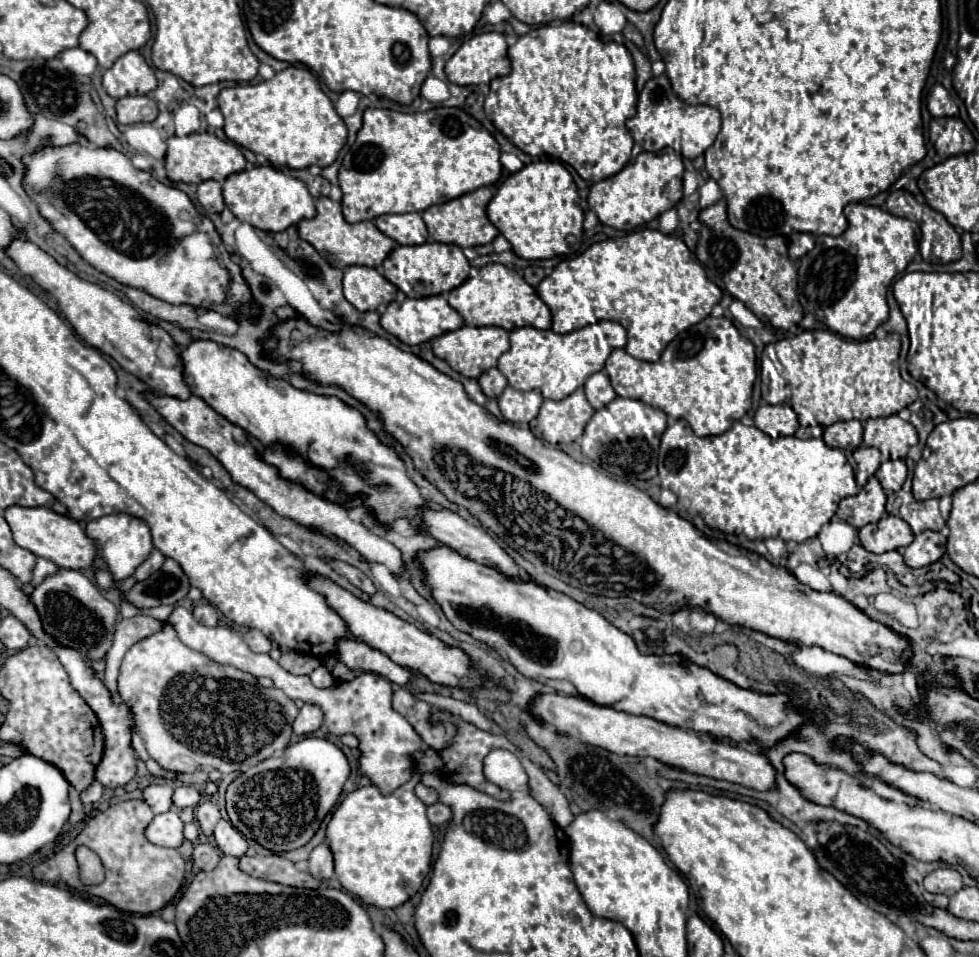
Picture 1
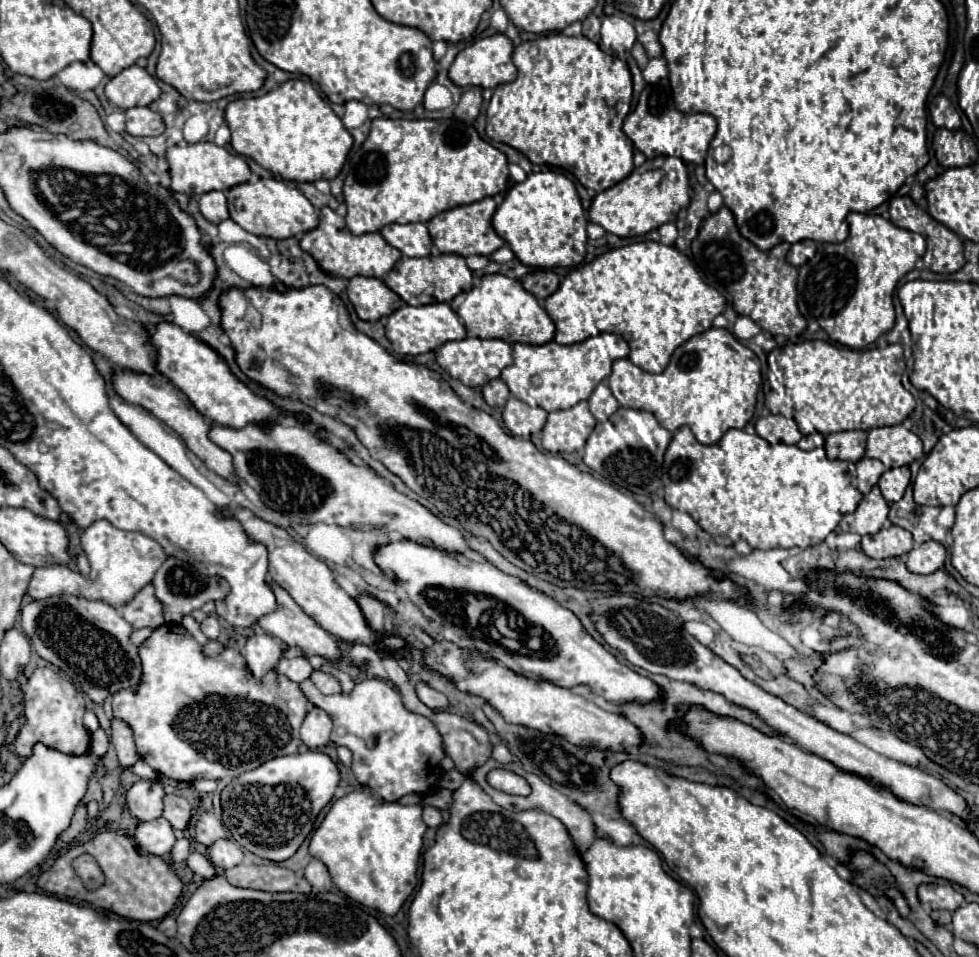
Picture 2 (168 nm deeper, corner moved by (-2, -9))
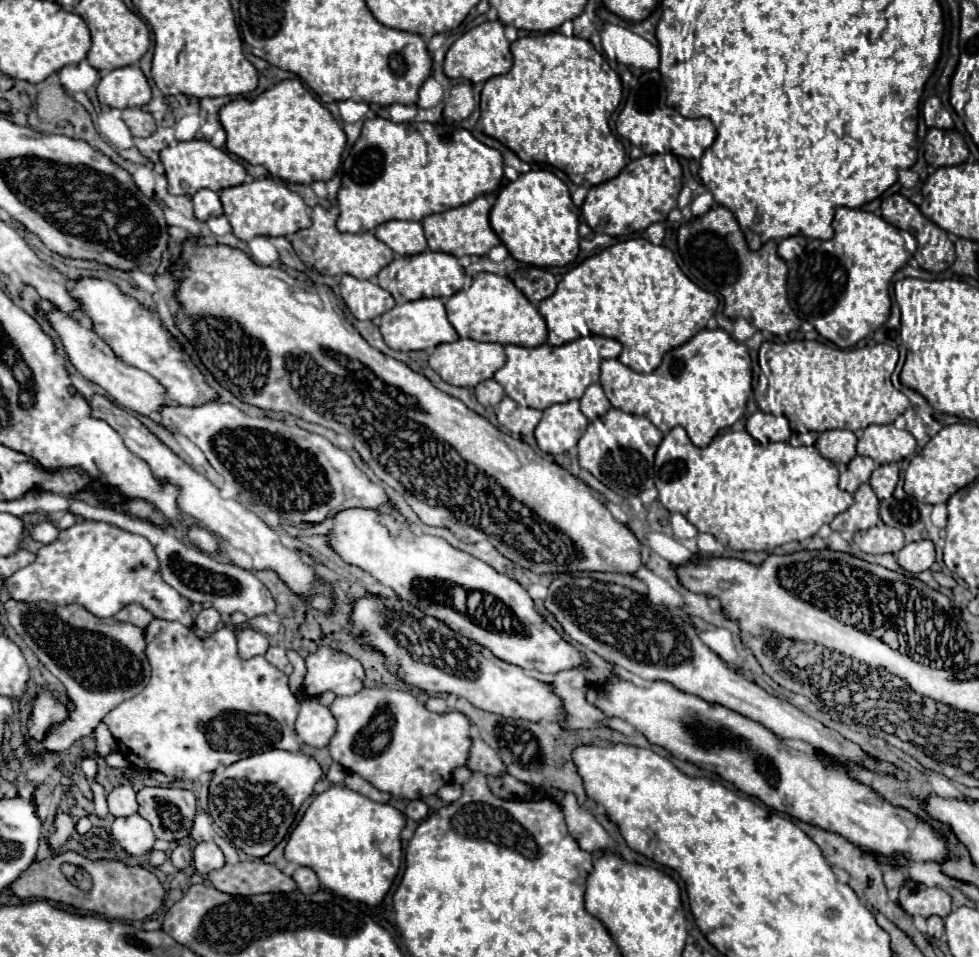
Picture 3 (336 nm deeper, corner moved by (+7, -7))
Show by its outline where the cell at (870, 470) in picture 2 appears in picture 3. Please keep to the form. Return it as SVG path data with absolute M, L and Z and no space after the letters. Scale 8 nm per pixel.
M856 456L850 460L847 470L839 477L839 487L850 494L858 490L860 484L870 480L870 474L876 470L876 462L866 456Z

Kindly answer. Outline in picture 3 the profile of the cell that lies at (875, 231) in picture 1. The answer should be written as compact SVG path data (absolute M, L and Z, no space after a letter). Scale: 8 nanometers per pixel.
M838 208L834 222L834 238L830 240L808 240L804 252L788 262L788 300L800 320L810 322L818 334L838 348L852 348L858 340L876 332L890 316L890 282L896 270L900 270L916 252L916 238L888 224L884 218L852 208Z

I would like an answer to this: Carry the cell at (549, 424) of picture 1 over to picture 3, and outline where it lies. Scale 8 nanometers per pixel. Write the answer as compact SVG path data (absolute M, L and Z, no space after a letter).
M578 400L554 404L544 410L536 426L538 448L546 454L564 454L574 448L588 426L588 418L580 412Z

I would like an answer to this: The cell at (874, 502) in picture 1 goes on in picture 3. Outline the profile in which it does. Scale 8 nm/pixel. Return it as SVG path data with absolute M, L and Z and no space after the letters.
M862 484L854 494L854 504L846 512L838 514L830 522L830 528L836 532L856 532L880 524L879 503L870 484Z

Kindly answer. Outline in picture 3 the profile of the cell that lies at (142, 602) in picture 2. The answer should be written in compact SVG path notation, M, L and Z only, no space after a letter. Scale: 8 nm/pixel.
M140 604L124 606L114 618L120 620L120 622L130 622L130 624L134 624L138 628L146 628L150 624L150 620L154 620L154 616L146 608L142 608Z

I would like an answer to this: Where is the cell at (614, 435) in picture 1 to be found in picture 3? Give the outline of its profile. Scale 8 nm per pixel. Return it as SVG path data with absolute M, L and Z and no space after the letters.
M610 408L602 418L590 422L584 436L578 440L580 466L616 494L638 496L642 490L654 486L652 464L660 442L662 432L648 418Z

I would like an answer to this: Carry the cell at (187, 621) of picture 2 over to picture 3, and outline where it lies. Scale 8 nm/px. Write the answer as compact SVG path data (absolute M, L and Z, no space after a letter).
M82 522L58 532L52 544L36 552L36 560L20 568L4 586L16 602L50 602L58 606L80 604L98 618L112 618L126 604L142 604L154 618L192 626L190 600L170 588L160 574L154 546L144 538L108 522Z

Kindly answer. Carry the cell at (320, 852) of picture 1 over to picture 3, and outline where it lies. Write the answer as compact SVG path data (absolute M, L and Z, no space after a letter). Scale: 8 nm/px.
M306 866L296 868L296 872L292 874L292 878L294 878L294 882L296 882L296 886L298 886L300 892L314 894L314 892L320 890L320 880L318 880L316 872L310 870L310 868L306 868Z

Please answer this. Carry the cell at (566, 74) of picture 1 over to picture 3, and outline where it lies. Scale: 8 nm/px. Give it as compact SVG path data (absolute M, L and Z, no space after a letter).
M546 32L518 38L512 42L512 54L512 70L490 78L482 88L479 129L486 136L500 140L524 162L550 164L562 170L576 186L592 188L618 176L618 172L626 166L626 152L620 140L612 134L608 120L620 104L622 82L592 42L578 36L568 38L560 32Z

